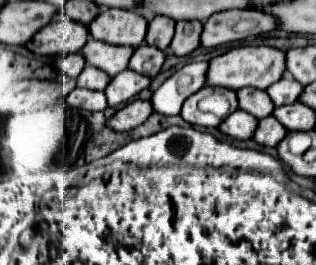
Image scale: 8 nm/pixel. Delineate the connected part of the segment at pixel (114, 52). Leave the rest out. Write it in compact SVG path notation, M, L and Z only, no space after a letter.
M89 39L79 53L85 57L87 65L93 65L113 77L113 75L121 73L123 69L127 69L133 47L107 45L107 43L99 43L95 39Z

